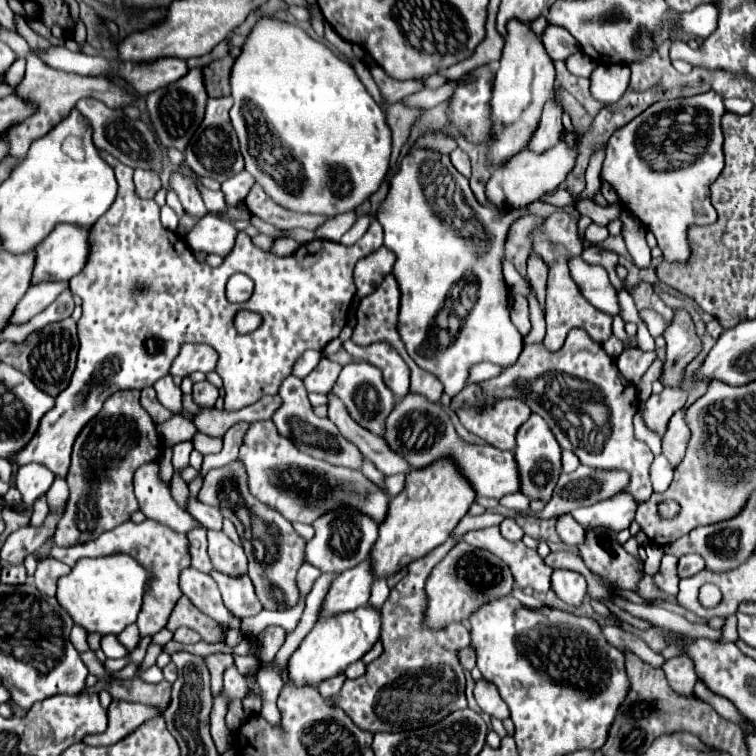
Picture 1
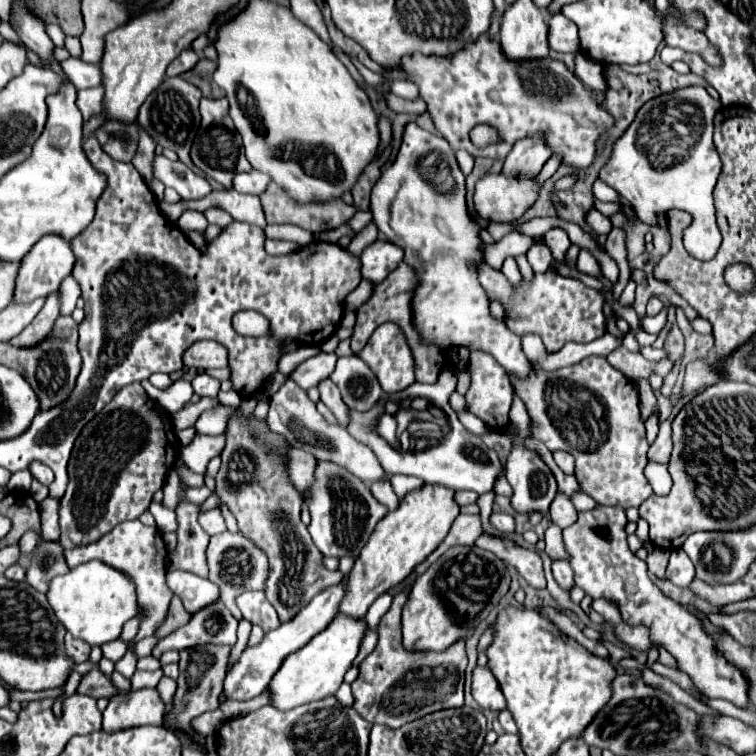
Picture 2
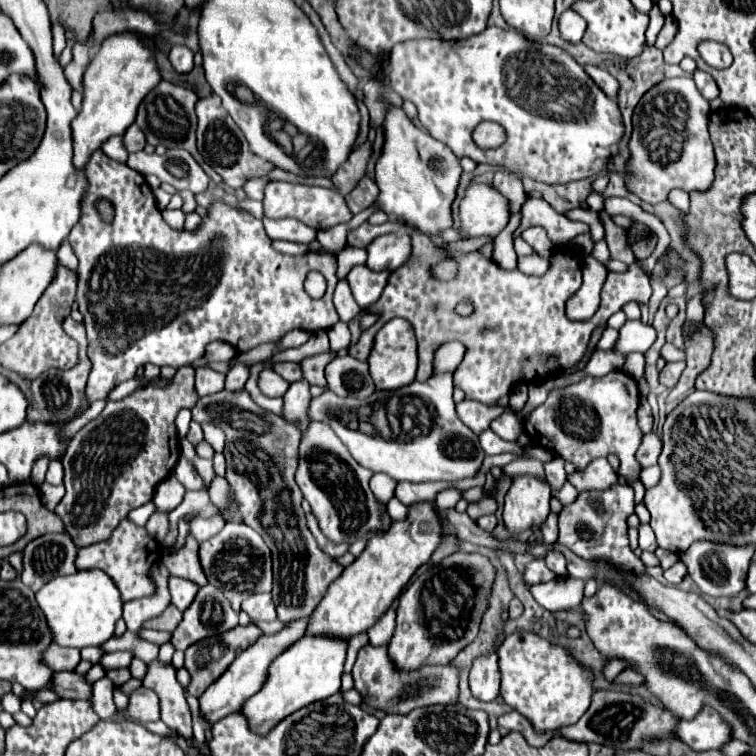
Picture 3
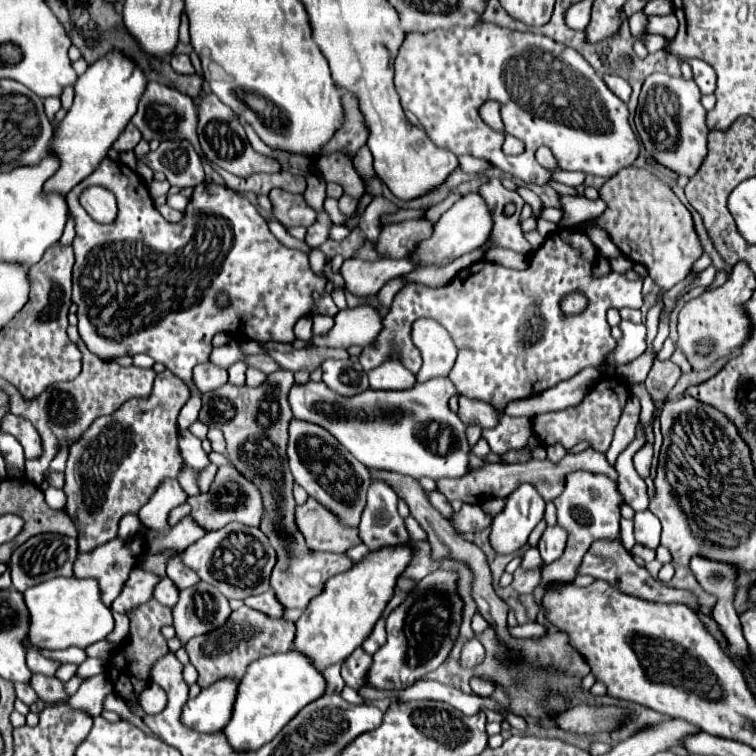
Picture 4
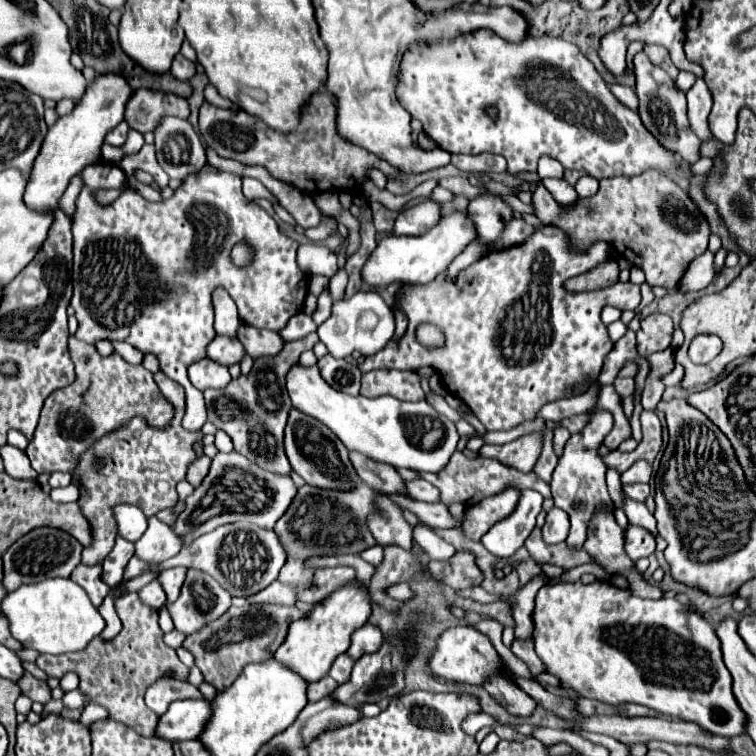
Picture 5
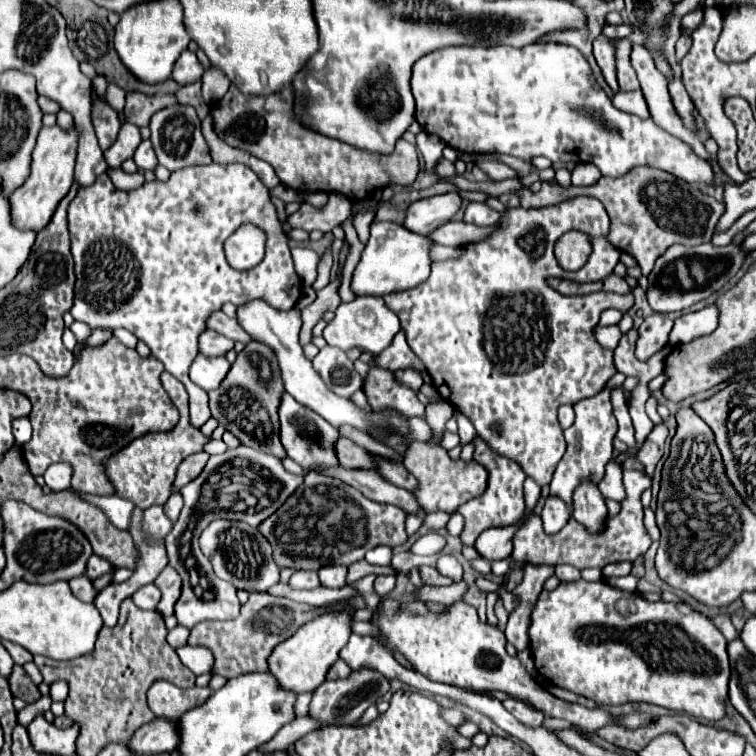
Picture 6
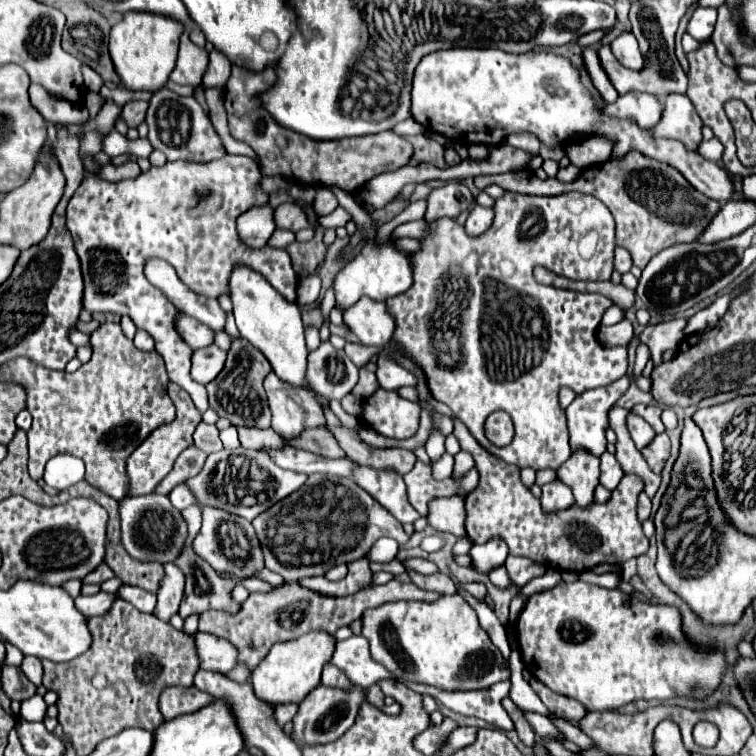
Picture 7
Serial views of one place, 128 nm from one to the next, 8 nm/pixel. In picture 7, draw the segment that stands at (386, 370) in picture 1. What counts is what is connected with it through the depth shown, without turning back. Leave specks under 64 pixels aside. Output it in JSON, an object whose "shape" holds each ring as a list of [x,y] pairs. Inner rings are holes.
{"shape":[[[378,388],[364,400],[362,420],[382,436],[388,438],[412,438],[420,426],[422,406],[408,402],[398,392]]]}

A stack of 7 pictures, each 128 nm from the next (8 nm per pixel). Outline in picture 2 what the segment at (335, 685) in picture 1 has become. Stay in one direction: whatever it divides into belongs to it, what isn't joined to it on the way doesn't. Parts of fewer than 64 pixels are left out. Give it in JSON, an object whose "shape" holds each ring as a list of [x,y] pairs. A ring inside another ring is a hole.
{"shape":[[[342,682],[342,686],[340,686],[338,692],[334,694],[334,698],[340,700],[340,704],[344,704],[344,706],[352,706],[352,704],[354,704],[354,698],[352,698],[352,692],[350,692],[350,684]]]}

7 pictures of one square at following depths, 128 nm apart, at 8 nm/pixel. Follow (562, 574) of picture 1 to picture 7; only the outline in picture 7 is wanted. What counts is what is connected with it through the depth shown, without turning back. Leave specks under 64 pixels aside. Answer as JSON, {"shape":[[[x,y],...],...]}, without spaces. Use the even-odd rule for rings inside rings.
{"shape":[[[554,480],[546,486],[542,486],[540,504],[542,504],[544,512],[556,512],[556,510],[570,508],[574,504],[574,496],[572,496],[572,490],[564,482]]]}

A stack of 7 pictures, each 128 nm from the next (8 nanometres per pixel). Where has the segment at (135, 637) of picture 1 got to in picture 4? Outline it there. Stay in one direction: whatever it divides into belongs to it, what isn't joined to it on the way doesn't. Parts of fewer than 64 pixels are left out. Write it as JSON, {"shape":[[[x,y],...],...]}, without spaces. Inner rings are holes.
{"shape":[[[142,568],[132,570],[122,594],[114,600],[112,610],[128,614],[130,610],[138,608],[140,604],[146,604],[148,600],[152,600],[152,590],[156,588],[156,584],[160,580],[162,578],[156,576],[154,572],[148,572],[148,570],[142,570]]]}

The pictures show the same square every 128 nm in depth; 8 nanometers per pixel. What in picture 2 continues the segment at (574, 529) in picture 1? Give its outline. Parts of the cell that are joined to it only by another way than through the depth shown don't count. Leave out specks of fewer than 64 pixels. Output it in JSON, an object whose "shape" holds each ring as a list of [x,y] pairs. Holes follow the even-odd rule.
{"shape":[[[558,494],[556,498],[554,498],[554,502],[550,504],[550,520],[556,524],[556,526],[560,526],[562,530],[564,528],[568,528],[568,526],[572,526],[572,522],[576,522],[576,516],[578,516],[578,512],[576,512],[576,508],[572,506],[572,502],[570,502],[570,498],[566,498],[564,494]]]}

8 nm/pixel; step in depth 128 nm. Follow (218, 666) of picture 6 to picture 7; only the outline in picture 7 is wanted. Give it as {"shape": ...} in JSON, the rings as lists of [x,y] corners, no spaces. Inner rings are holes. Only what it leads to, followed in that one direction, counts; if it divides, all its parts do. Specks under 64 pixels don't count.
{"shape":[[[390,580],[382,586],[370,586],[366,590],[358,590],[356,594],[342,596],[342,598],[328,598],[322,594],[316,594],[312,590],[306,590],[298,584],[280,586],[274,592],[258,594],[252,592],[248,600],[242,604],[238,614],[224,614],[218,610],[208,610],[200,614],[198,620],[198,632],[208,632],[218,638],[228,640],[238,650],[238,664],[246,664],[252,672],[268,654],[268,650],[276,642],[288,642],[296,636],[306,634],[310,630],[326,630],[334,634],[340,626],[352,624],[356,618],[362,616],[364,610],[376,608],[384,602],[392,600],[438,600],[440,592],[422,592],[422,588],[416,588],[414,584],[402,584],[398,580]]]}

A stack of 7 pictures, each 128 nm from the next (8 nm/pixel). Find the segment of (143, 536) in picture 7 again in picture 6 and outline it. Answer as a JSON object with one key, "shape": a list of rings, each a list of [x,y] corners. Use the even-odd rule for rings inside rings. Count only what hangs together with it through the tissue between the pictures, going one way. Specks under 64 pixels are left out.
{"shape":[[[152,506],[144,510],[144,530],[158,538],[164,538],[172,530],[172,522],[166,518],[162,506]]]}

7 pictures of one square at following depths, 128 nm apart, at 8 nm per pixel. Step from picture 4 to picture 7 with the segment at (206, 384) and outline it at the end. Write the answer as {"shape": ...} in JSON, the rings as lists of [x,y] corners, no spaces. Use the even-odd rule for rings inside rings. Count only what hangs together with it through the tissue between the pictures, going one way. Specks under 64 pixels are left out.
{"shape":[[[218,346],[196,350],[192,354],[192,378],[198,384],[206,386],[220,374],[220,370],[224,368],[224,360],[226,360],[226,352],[222,352]]]}

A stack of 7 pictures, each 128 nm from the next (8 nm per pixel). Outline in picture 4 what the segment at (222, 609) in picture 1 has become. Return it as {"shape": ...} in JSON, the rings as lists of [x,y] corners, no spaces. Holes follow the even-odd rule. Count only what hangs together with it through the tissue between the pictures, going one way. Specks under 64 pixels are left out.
{"shape":[[[164,578],[154,590],[154,598],[164,606],[174,606],[178,600],[178,594],[180,594],[180,590],[176,588],[176,584],[172,584],[170,578]]]}

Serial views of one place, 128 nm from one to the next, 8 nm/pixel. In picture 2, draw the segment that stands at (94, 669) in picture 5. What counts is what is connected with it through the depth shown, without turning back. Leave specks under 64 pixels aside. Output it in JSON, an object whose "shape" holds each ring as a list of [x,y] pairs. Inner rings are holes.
{"shape":[[[174,596],[172,598],[172,602],[170,602],[170,610],[168,610],[168,618],[166,618],[166,622],[156,630],[156,636],[158,638],[164,638],[164,636],[168,636],[170,632],[174,632],[176,628],[180,628],[180,626],[184,626],[184,624],[188,624],[188,620],[190,620],[190,612],[186,612],[184,610],[184,606],[182,606],[182,600],[178,598],[178,596]]]}

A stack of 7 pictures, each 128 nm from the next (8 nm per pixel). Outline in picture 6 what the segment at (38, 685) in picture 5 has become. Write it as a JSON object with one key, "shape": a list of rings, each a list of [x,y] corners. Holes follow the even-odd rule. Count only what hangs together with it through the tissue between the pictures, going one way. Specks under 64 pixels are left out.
{"shape":[[[14,666],[12,674],[10,674],[10,690],[16,698],[22,698],[26,702],[36,702],[40,698],[38,686],[28,678],[28,674],[24,672],[22,666]]]}

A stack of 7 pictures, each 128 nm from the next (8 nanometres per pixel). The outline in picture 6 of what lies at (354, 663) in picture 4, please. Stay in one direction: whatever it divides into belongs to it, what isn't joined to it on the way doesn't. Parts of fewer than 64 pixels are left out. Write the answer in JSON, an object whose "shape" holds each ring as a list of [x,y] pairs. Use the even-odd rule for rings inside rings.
{"shape":[[[338,658],[338,660],[332,664],[332,668],[328,670],[328,676],[326,676],[326,678],[328,678],[328,680],[340,680],[340,678],[348,676],[350,672],[352,672],[352,670],[348,668],[348,664]]]}

